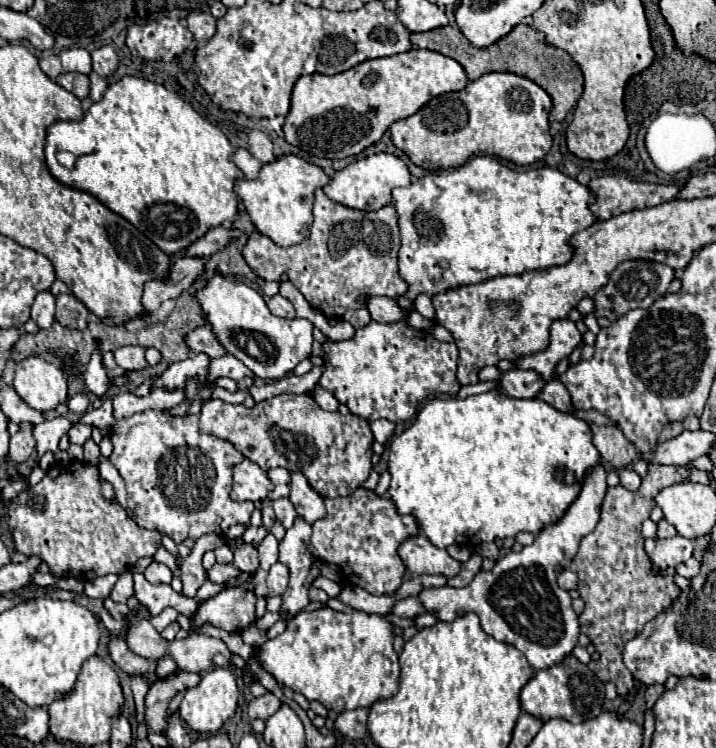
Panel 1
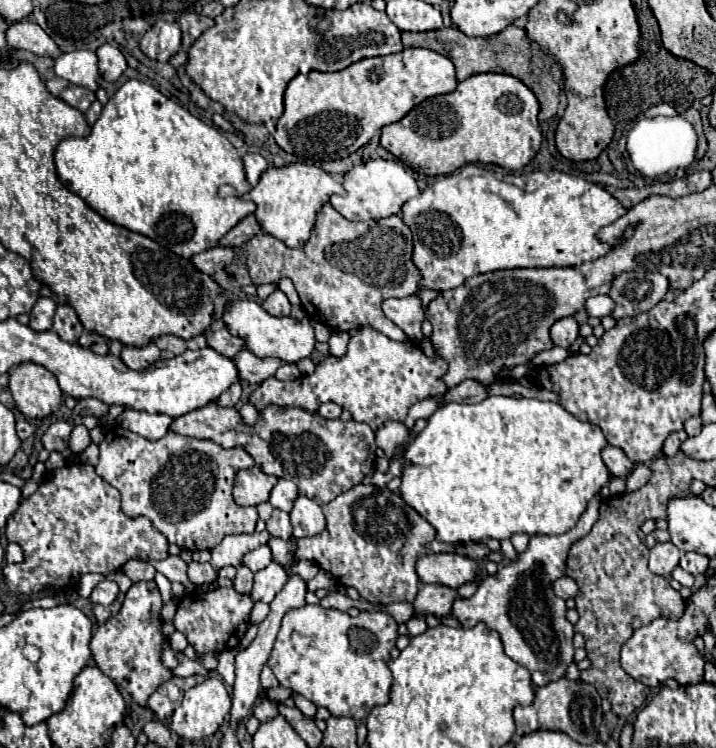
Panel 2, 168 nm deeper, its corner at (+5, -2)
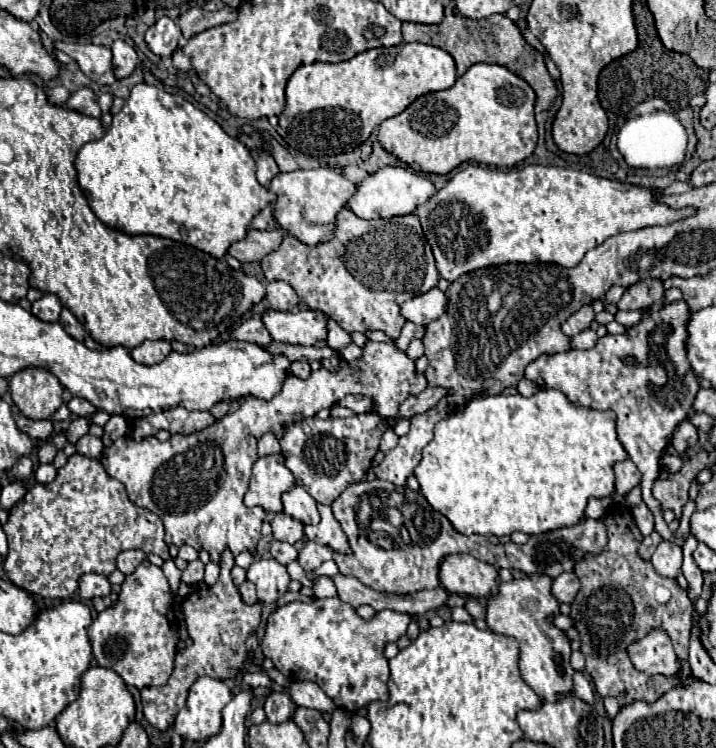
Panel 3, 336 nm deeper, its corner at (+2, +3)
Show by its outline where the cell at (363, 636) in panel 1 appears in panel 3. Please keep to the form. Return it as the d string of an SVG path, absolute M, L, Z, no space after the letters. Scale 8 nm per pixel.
M325 598L313 602L287 602L277 606L261 640L265 658L271 658L275 668L289 680L311 680L343 710L355 714L371 700L387 700L389 664L383 656L387 642L397 642L407 632L411 616L395 614L391 610L377 612L373 620L357 616L355 608L339 598Z

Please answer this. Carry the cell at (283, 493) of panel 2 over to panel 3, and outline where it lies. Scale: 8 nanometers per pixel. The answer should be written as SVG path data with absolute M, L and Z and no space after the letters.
M295 486L287 494L283 494L283 504L285 514L301 524L317 524L321 520L315 498L303 486Z

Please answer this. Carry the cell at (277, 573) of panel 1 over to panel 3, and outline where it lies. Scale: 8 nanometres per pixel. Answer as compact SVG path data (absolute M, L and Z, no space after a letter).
M273 558L255 560L247 568L247 580L257 586L257 596L261 604L275 604L285 594L291 582L285 566Z

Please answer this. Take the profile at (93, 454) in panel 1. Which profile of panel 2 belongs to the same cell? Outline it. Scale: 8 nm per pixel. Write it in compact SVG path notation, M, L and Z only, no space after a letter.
M76 425L74 431L72 431L72 437L70 437L70 445L68 447L74 453L82 453L88 445L90 445L90 433L88 433L88 429L84 425Z

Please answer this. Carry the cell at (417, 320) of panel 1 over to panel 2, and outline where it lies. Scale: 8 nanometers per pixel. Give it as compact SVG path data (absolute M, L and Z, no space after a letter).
M324 203L316 215L312 235L304 247L290 249L282 241L278 241L276 237L268 235L268 233L254 235L242 247L246 251L246 265L248 265L248 273L252 277L252 283L254 285L278 283L280 277L290 277L298 295L300 295L302 307L312 321L322 323L334 331L350 331L350 329L358 329L360 325L372 325L376 331L384 333L386 337L390 337L394 341L408 339L404 335L404 331L400 327L396 327L390 319L384 319L384 313L380 311L380 303L384 299L408 297L420 289L418 287L420 271L416 271L416 267L412 263L412 233L402 223L400 215L360 223L360 221L344 219L330 203Z

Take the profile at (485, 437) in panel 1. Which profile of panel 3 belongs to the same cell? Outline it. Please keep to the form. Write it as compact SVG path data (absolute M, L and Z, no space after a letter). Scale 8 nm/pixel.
M541 388L539 392L535 392L533 396L525 398L525 396L487 396L487 398L475 398L471 400L465 410L459 410L451 416L447 416L445 420L437 422L435 426L435 436L433 440L423 448L423 458L419 462L419 466L415 468L415 476L421 484L421 492L427 498L427 502L439 510L443 516L447 516L451 520L451 524L455 526L455 530L459 530L461 534L481 534L481 536L503 536L503 534L513 534L515 530L525 532L525 534L541 534L547 530L557 530L563 526L575 526L583 520L585 514L585 506L589 502L589 498L605 498L611 496L615 492L615 474L613 474L613 464L615 462L623 462L627 460L629 454L625 452L623 444L617 438L615 432L615 412L613 410L593 410L593 408L585 408L585 406L577 406L571 404L565 394L559 394L559 390L547 390Z

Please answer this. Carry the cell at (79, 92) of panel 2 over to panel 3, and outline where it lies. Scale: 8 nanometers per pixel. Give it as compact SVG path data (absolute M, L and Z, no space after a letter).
M81 88L77 92L71 94L71 98L67 100L67 108L81 112L85 116L93 116L93 118L101 118L101 108L97 104L97 96L93 94L91 88Z

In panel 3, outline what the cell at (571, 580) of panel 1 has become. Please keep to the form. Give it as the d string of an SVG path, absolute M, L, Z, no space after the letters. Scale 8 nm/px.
M561 574L559 578L553 580L551 592L557 598L557 602L571 604L579 592L579 578L575 574Z

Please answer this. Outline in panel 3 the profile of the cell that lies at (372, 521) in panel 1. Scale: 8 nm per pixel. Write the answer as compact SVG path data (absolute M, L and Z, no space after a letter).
M363 480L349 486L335 502L333 514L341 522L351 550L351 556L335 554L327 546L307 542L299 550L299 564L305 572L313 572L321 562L333 558L341 574L355 576L363 584L379 592L391 594L413 594L419 590L435 590L439 586L439 566L449 554L471 554L497 568L517 570L527 576L549 576L557 578L563 572L573 572L573 564L585 556L599 554L607 546L607 526L603 520L585 518L583 522L529 536L525 544L491 544L487 538L473 534L459 534L453 524L439 512L435 512L423 494L409 488L397 488L395 484L375 480Z

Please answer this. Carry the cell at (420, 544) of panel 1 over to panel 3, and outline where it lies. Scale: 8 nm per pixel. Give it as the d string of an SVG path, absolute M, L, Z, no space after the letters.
M471 554L447 556L441 564L439 578L443 588L451 594L465 594L473 598L487 598L497 594L499 572L487 562L471 558Z

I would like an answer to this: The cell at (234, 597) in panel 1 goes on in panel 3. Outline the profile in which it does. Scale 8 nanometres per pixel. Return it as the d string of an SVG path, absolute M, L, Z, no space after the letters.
M227 554L227 558L223 558L221 562L221 576L217 584L193 590L193 594L183 600L185 624L193 644L175 654L175 668L165 686L149 686L141 690L143 714L149 720L149 724L161 732L173 726L177 712L185 706L189 688L197 678L211 676L217 680L229 680L239 676L239 672L245 666L245 640L253 632L257 632L257 626L261 622L261 604L245 604L239 598L239 590L231 580L231 568L233 556Z

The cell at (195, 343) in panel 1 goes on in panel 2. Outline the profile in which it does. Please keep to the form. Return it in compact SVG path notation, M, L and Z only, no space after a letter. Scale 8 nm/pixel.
M222 327L218 331L206 331L206 345L224 357L234 357L244 347L244 341L232 337L228 329Z

